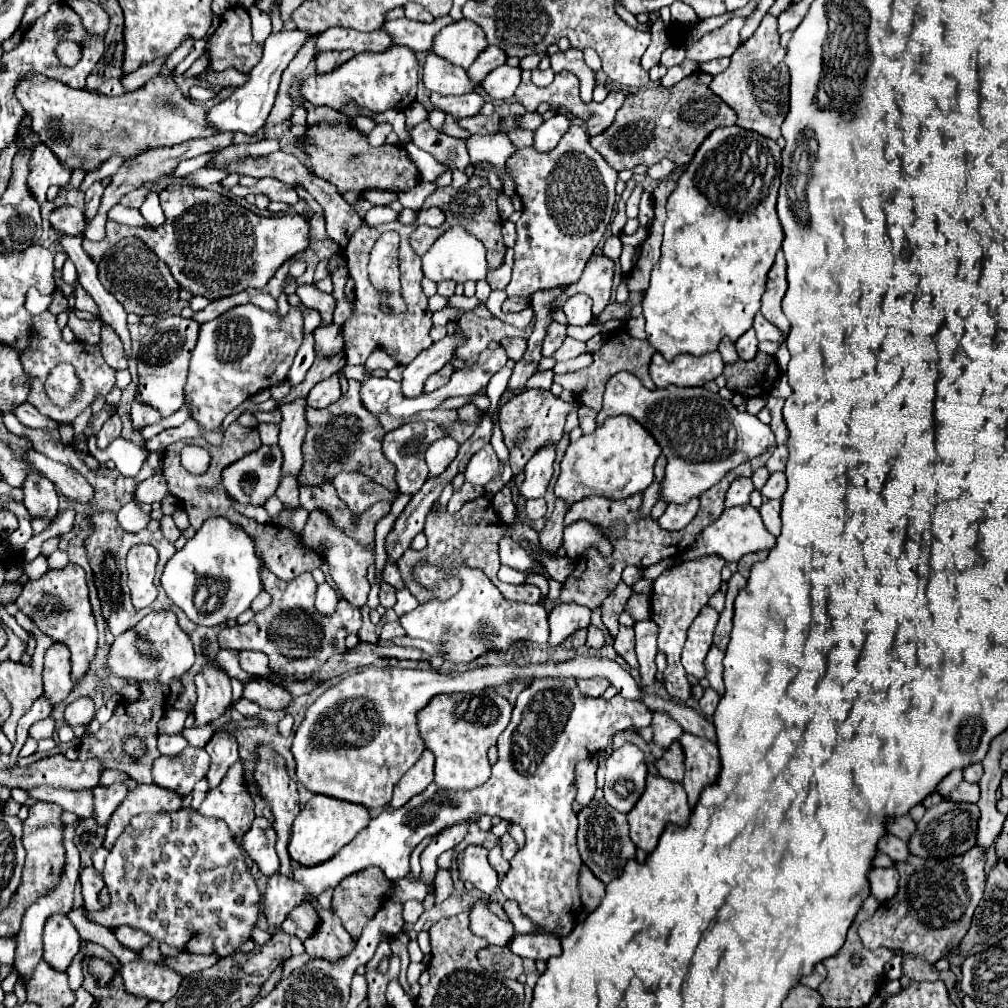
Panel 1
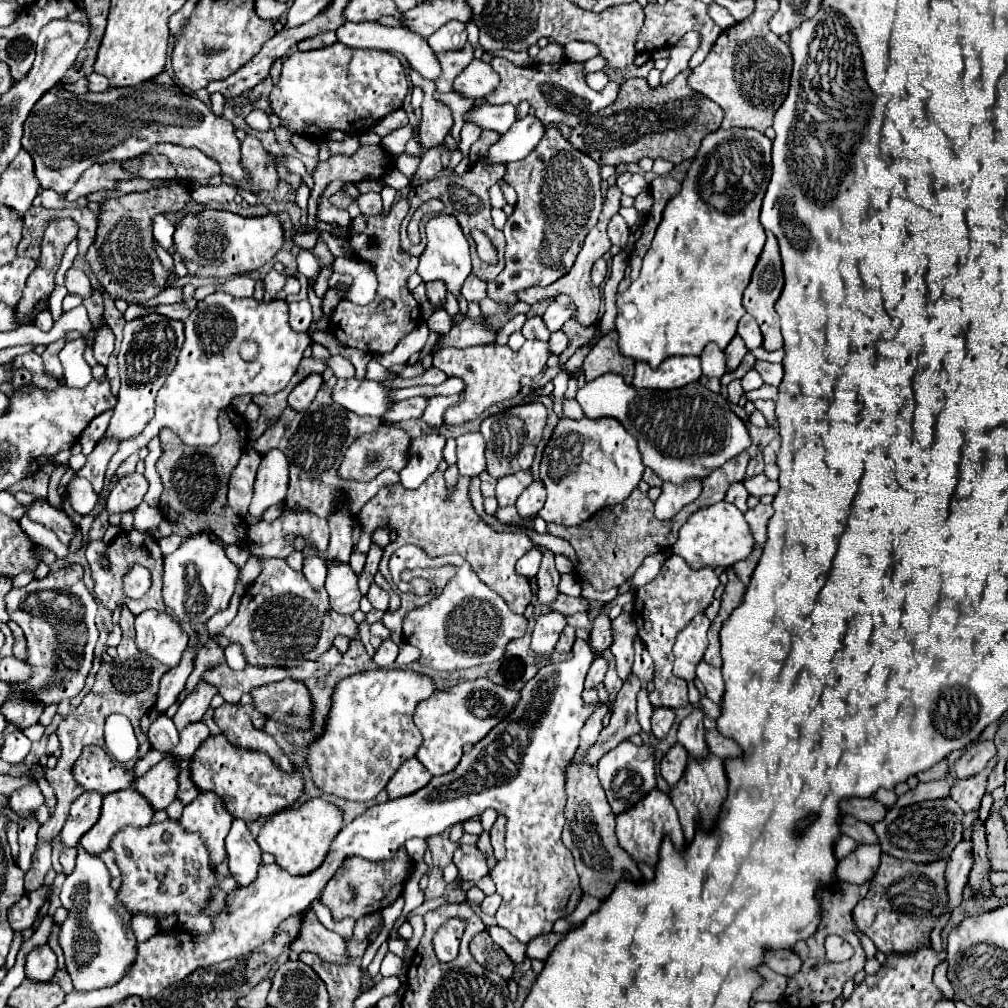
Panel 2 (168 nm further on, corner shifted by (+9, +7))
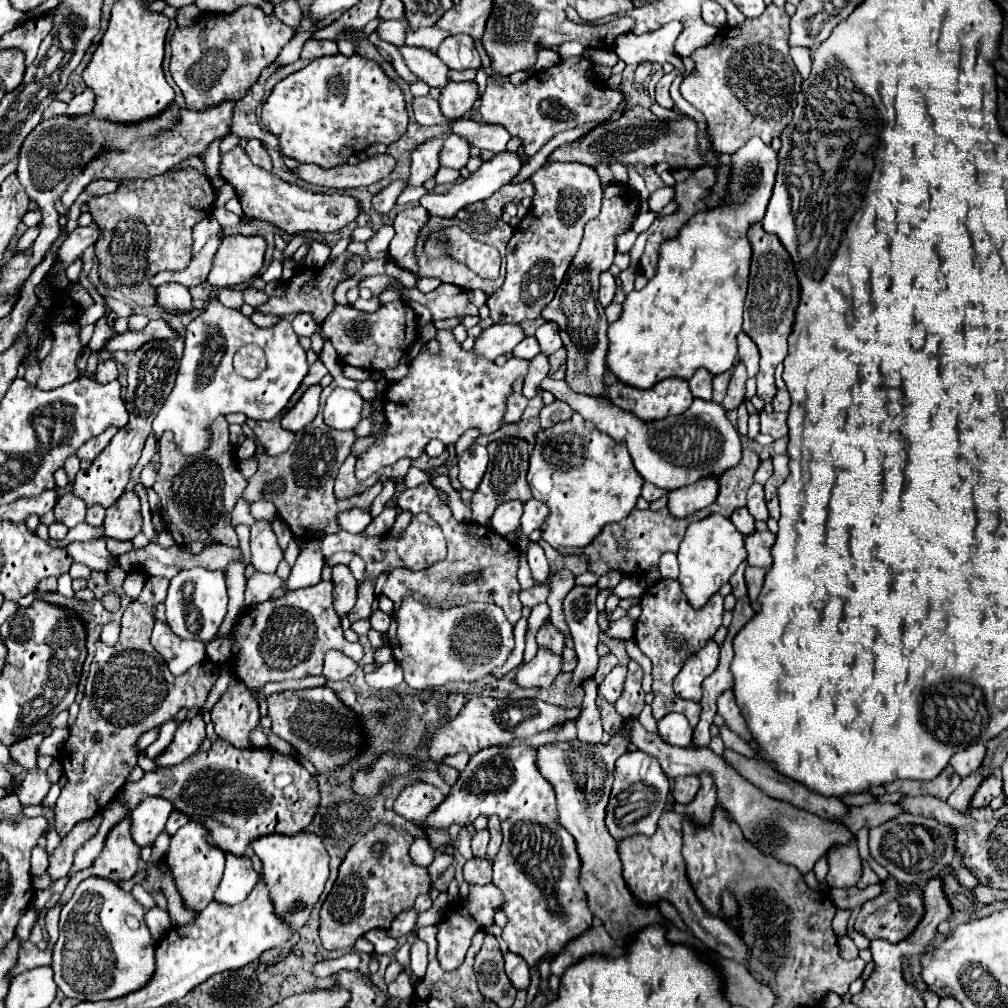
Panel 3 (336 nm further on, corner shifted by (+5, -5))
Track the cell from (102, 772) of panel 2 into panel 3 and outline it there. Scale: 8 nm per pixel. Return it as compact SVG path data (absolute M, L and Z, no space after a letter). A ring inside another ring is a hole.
M216 740L208 752L198 752L172 768L158 768L156 772L144 774L142 780L126 784L126 792L120 792L116 800L136 808L144 798L158 796L172 802L174 810L186 814L190 820L200 822L208 830L208 844L220 848L226 854L242 856L248 844L266 834L294 836L302 832L314 818L320 802L318 782L310 772L298 764L292 756L280 754L272 748L236 748L226 740Z

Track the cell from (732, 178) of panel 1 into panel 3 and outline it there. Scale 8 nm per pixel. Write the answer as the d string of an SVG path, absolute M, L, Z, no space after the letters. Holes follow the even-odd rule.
M752 138L740 150L732 154L732 174L730 174L730 196L722 208L696 214L678 234L678 238L666 240L660 248L660 260L656 276L648 280L642 290L628 294L622 304L622 316L608 328L608 354L606 368L622 382L638 390L648 390L660 380L680 378L690 380L698 368L708 368L710 374L722 374L730 370L736 362L736 336L742 330L742 310L748 288L748 272L752 248L748 244L746 232L750 224L764 218L774 178L776 178L778 158L776 152L766 146L760 138Z

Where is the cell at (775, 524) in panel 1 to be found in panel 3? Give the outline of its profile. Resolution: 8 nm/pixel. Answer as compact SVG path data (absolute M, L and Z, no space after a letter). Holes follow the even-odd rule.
M770 530L754 532L752 536L746 536L746 552L748 552L746 562L750 566L760 566L760 568L768 570L772 566L770 550L774 546L774 540L776 540L776 536Z

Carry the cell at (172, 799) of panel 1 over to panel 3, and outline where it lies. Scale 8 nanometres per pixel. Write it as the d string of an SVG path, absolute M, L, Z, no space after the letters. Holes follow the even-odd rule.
M122 820L120 824L116 824L112 828L112 832L108 834L108 838L104 842L104 850L94 860L94 866L76 872L70 878L70 882L66 884L58 904L64 906L72 898L76 886L90 876L122 882L122 880L130 880L136 874L138 860L140 860L140 848L136 848L136 844L132 844L128 824L130 824L130 820Z

